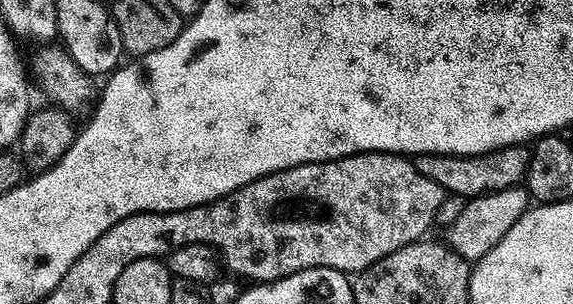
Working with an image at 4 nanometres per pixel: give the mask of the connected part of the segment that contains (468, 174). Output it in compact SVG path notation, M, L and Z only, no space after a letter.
M518 145L488 151L482 155L419 155L416 156L415 162L419 173L435 181L435 185L439 185L446 193L472 197L524 184L529 168L529 153L528 146Z

